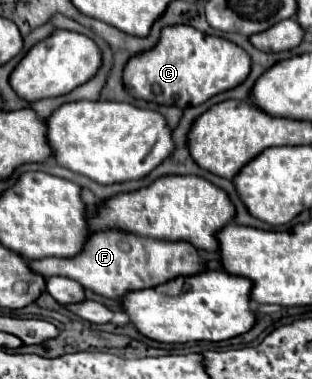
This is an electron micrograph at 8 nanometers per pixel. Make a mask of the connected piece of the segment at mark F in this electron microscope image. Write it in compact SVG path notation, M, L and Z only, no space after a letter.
M95 232L87 238L83 250L71 258L29 260L29 268L45 278L65 276L107 298L121 298L129 290L151 288L175 276L189 276L203 270L203 260L189 242L167 242L137 238L123 232Z

